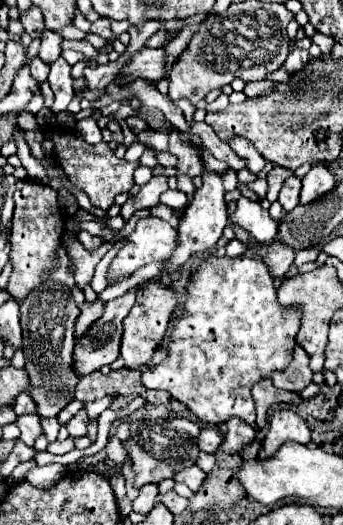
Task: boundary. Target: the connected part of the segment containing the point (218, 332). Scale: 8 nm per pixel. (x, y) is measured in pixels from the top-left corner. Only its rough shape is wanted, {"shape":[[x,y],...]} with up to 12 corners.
{"shape":[[208,256],[142,372],[202,422],[256,428],[300,308],[258,256]]}

